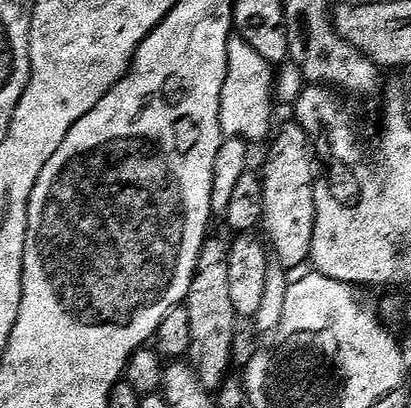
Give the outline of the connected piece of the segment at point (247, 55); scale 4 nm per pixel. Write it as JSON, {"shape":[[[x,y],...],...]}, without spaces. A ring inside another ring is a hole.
{"shape":[[[230,37],[228,43],[228,71],[221,106],[219,107],[219,123],[225,137],[239,137],[246,143],[268,138],[269,120],[273,117],[275,106],[275,73],[269,62],[255,51],[242,37]]]}

